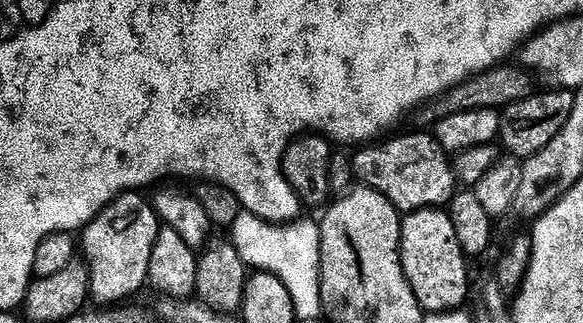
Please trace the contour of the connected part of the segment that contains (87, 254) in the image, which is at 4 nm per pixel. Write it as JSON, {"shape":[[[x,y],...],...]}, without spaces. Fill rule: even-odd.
{"shape":[[[137,191],[123,192],[81,229],[80,256],[90,276],[89,295],[102,303],[99,305],[114,306],[129,301],[126,300],[129,296],[147,287],[148,262],[152,258],[152,246],[156,246],[160,221],[153,203],[142,196],[145,195]]]}

